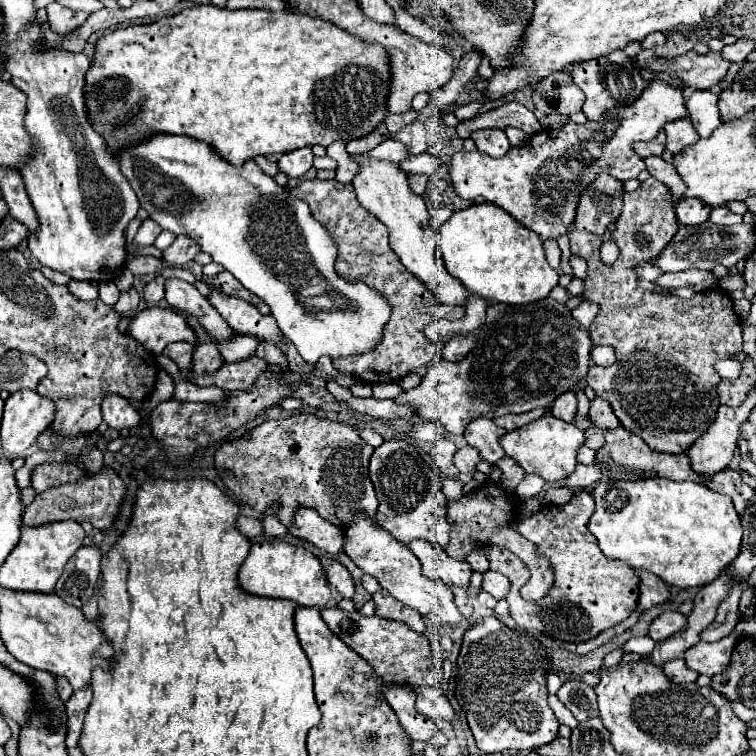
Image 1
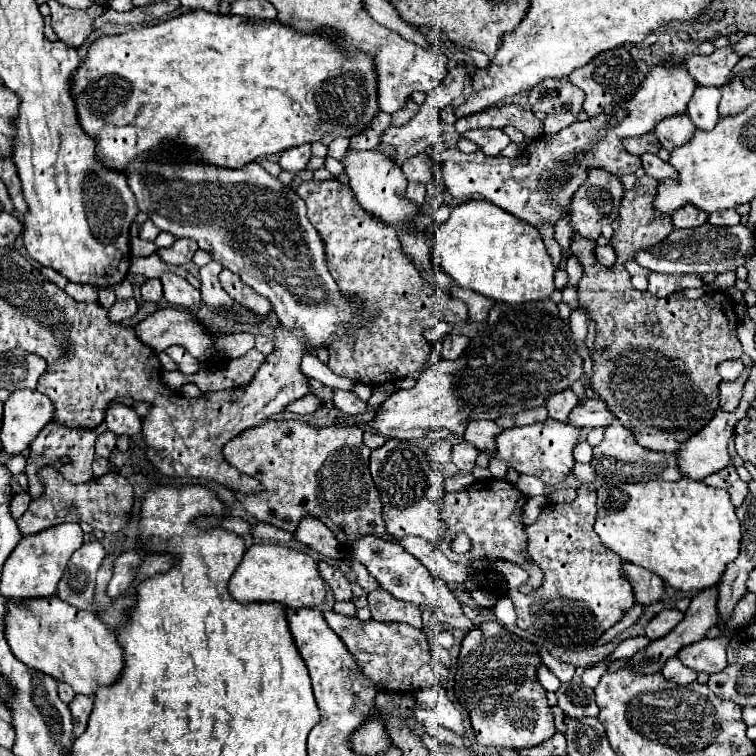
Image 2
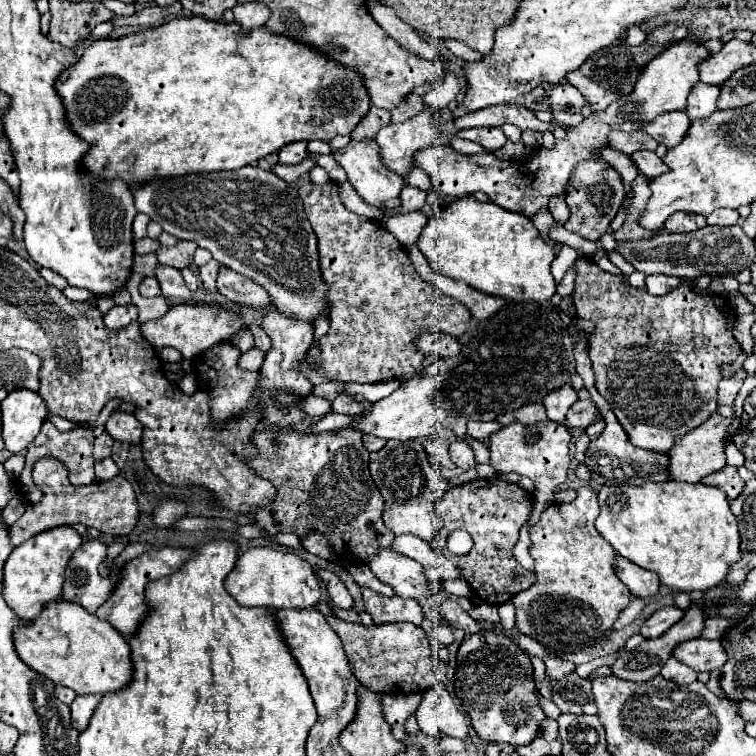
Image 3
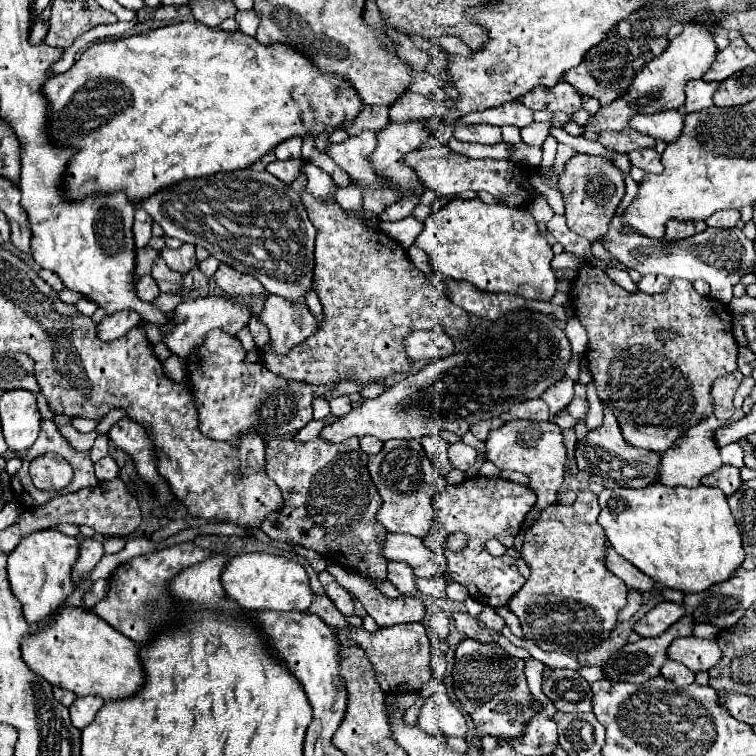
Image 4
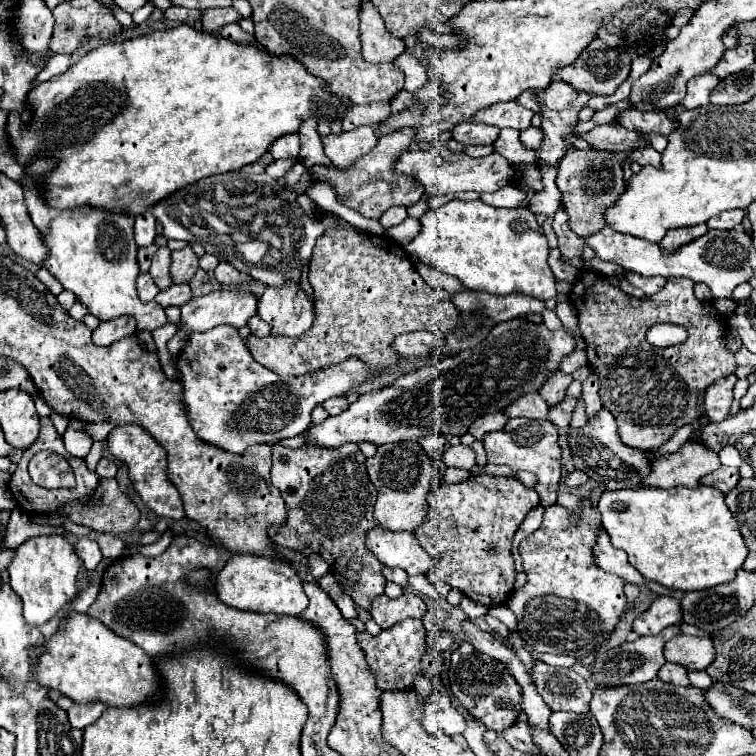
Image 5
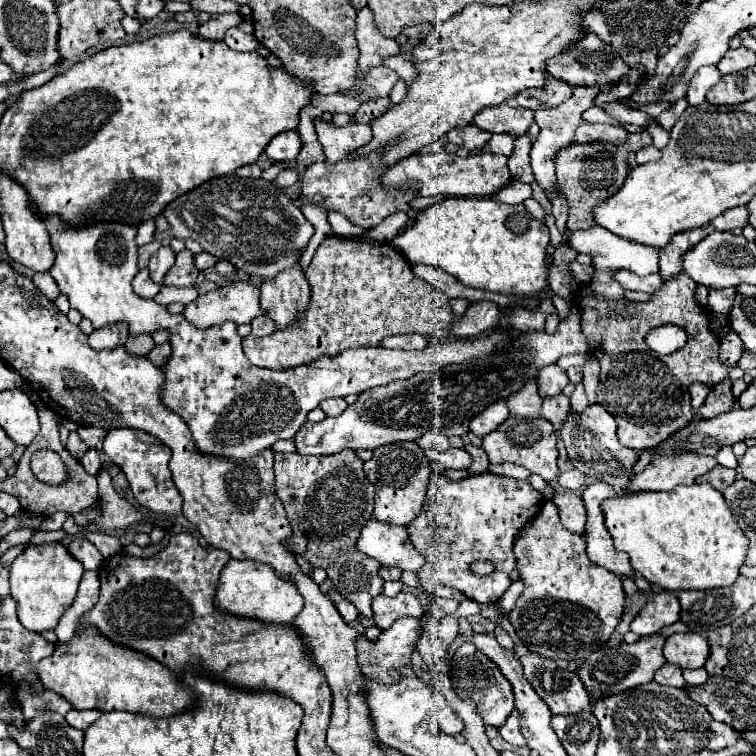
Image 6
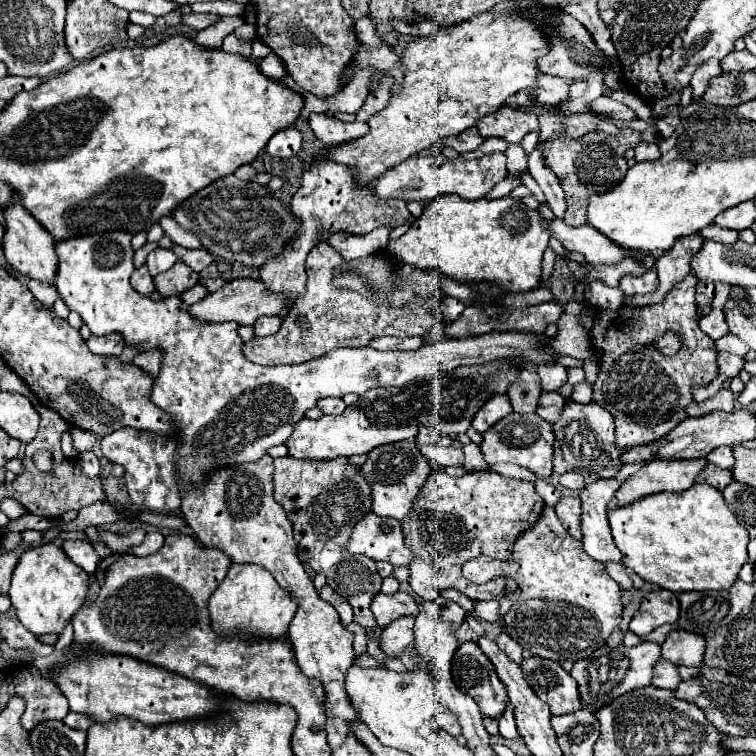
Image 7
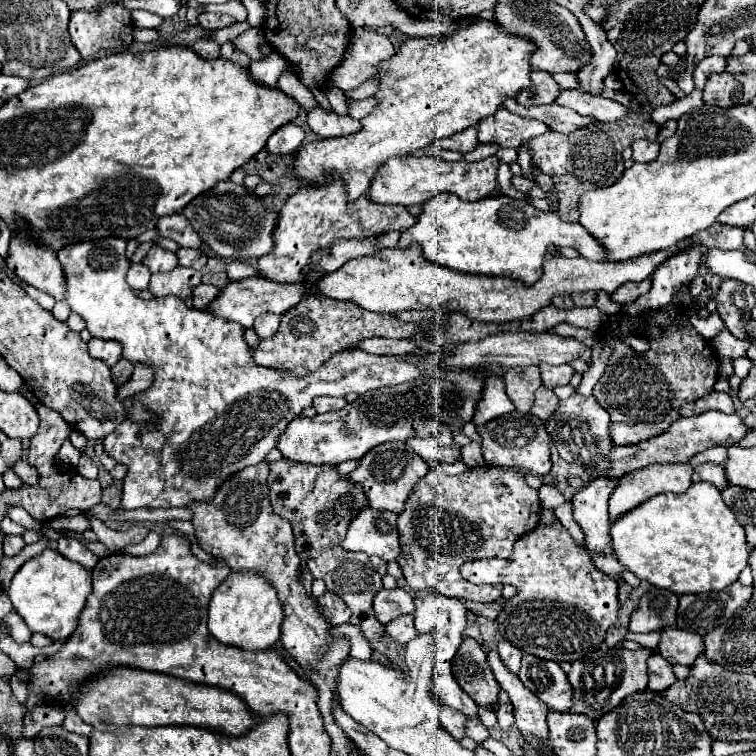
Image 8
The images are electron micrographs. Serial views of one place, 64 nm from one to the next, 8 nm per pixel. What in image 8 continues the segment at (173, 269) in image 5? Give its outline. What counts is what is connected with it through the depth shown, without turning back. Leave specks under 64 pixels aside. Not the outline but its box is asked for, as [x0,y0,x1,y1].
[148,266,202,302]

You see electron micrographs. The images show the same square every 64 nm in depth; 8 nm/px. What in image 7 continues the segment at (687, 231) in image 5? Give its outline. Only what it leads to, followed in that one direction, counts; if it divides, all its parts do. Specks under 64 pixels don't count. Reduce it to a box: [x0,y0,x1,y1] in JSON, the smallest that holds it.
[626,234,704,308]

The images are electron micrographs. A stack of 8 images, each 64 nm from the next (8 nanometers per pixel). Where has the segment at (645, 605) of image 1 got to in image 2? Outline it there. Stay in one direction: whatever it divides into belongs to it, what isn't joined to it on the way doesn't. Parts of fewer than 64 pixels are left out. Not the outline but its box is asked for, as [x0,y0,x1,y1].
[622,562,664,606]

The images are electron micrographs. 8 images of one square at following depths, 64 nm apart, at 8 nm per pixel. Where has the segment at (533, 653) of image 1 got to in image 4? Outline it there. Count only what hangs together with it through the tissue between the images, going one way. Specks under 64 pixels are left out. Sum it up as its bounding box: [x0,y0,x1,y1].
[452,638,534,738]

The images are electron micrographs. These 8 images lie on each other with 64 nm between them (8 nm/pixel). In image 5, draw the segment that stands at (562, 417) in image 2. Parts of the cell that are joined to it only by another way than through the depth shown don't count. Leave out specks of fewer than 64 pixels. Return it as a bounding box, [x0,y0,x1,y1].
[540,372,572,404]

